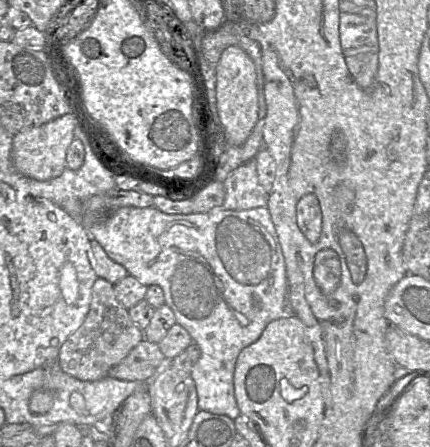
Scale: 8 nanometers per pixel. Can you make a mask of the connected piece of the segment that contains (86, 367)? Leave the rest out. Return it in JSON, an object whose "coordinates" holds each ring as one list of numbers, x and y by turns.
{"coordinates":[[97,278,92,288,90,309,83,324,63,343,57,363,61,371,81,381,98,381,108,377,109,370,119,364,141,341,144,331,131,320,128,310,117,300,114,284]]}

